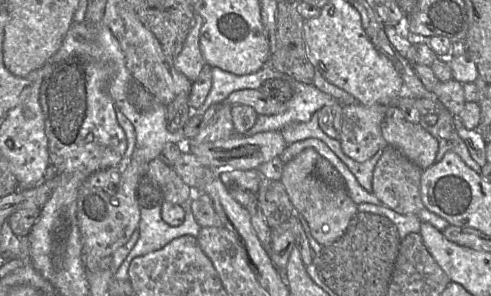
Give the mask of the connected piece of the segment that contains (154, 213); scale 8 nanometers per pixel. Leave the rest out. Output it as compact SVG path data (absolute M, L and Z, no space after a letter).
M190 201L181 205L185 210L183 224L177 227L168 225L161 217L161 206L140 208L139 239L114 275L116 280L129 280L129 265L139 256L162 249L172 240L189 235L197 237L202 227L196 222Z

